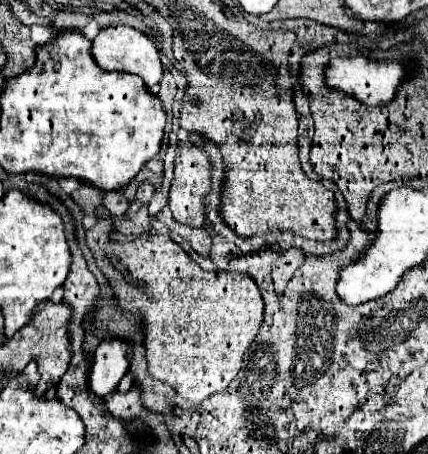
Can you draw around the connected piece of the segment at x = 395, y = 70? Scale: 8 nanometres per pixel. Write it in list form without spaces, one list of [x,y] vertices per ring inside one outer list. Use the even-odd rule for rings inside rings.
[[[353,57],[353,59],[333,59],[329,69],[325,71],[327,85],[333,89],[341,89],[365,105],[387,105],[399,83],[403,83],[409,75],[409,69],[401,63],[379,63],[379,61],[369,61],[365,57]]]

